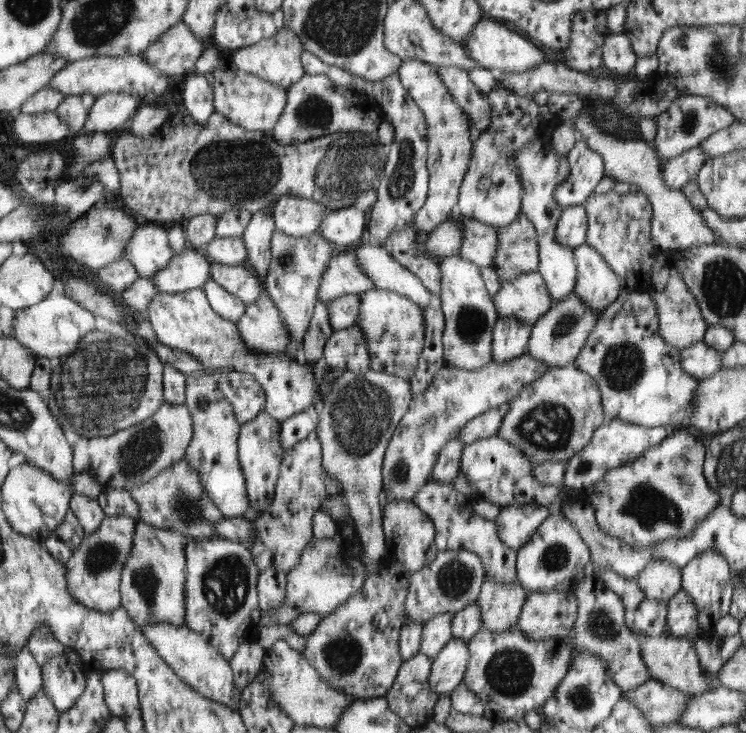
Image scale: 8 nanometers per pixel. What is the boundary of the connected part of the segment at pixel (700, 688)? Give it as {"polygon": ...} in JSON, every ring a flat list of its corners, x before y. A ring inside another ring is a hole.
{"polygon":[[639,633,635,638,652,679,662,681,662,684,668,684,668,686,674,686,676,690,682,690,684,694,692,694,694,697,710,691,706,677,702,676,696,648,690,637,672,637,667,633,660,636,649,636]]}

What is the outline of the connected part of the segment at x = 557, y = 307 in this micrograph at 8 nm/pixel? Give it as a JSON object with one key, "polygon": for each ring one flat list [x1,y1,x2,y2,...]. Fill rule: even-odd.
{"polygon":[[570,292,564,300,553,303,549,312,534,323,528,353,538,362,544,362,546,366,554,369,572,363,582,348,585,348,590,331,594,330,598,317,600,317,600,312,590,310,586,302,578,298,576,292]]}

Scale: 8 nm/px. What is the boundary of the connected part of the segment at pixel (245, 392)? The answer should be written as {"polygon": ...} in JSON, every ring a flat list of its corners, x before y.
{"polygon":[[231,370,218,375,219,385,225,397,233,405,233,412,242,422,256,418,265,410,264,389,254,375]]}

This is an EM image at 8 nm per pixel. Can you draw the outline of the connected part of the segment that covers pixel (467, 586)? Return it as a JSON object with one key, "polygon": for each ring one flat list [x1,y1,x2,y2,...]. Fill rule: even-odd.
{"polygon":[[438,551,436,558,422,570,411,574,409,598,405,602,406,623,426,623,440,614,453,615,473,605,480,596,486,570,481,556,469,551]]}

